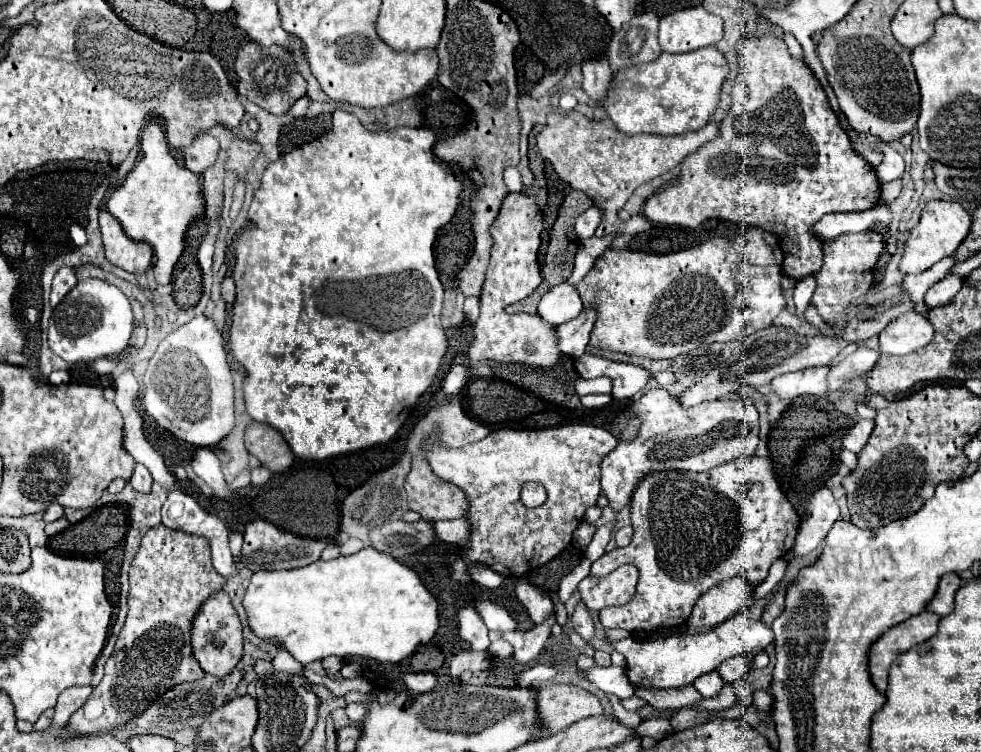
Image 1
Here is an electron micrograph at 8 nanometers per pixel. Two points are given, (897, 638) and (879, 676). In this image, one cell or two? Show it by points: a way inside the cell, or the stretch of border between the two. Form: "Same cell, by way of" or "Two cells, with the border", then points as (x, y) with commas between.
Same cell, by way of (885, 654)

